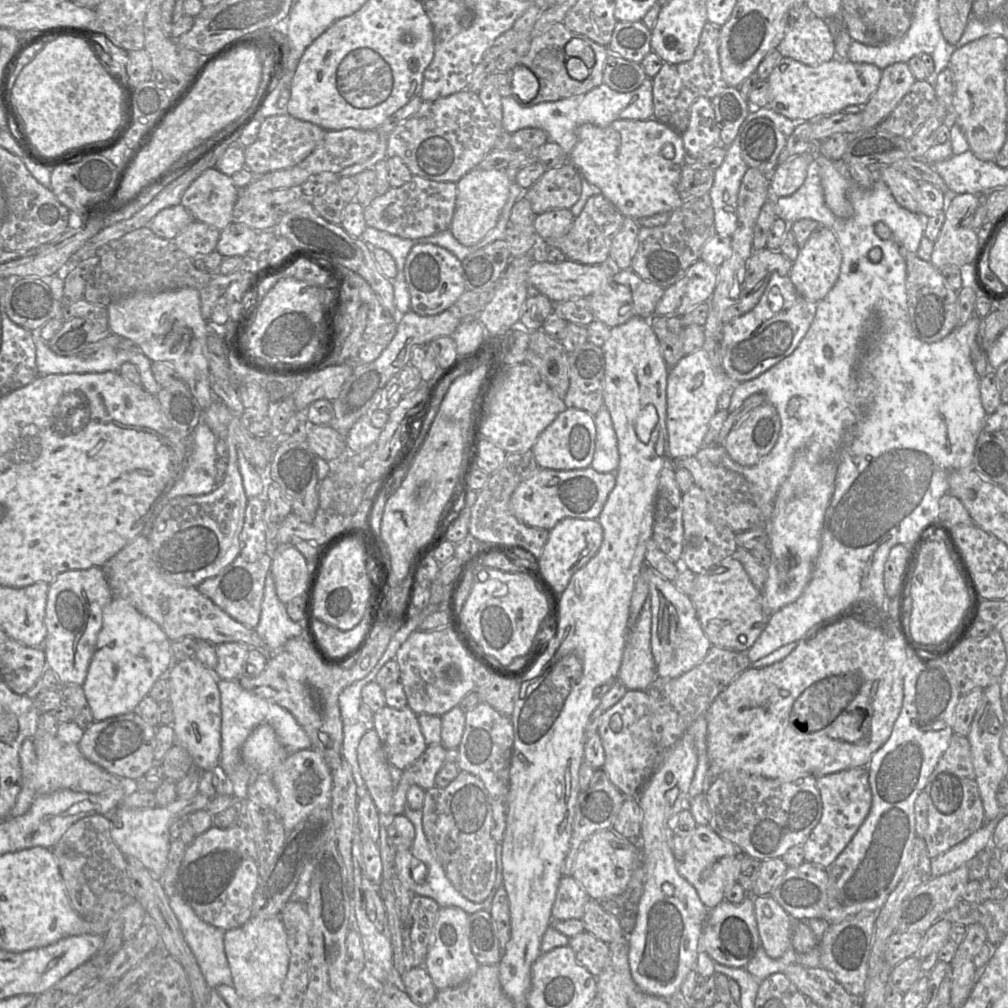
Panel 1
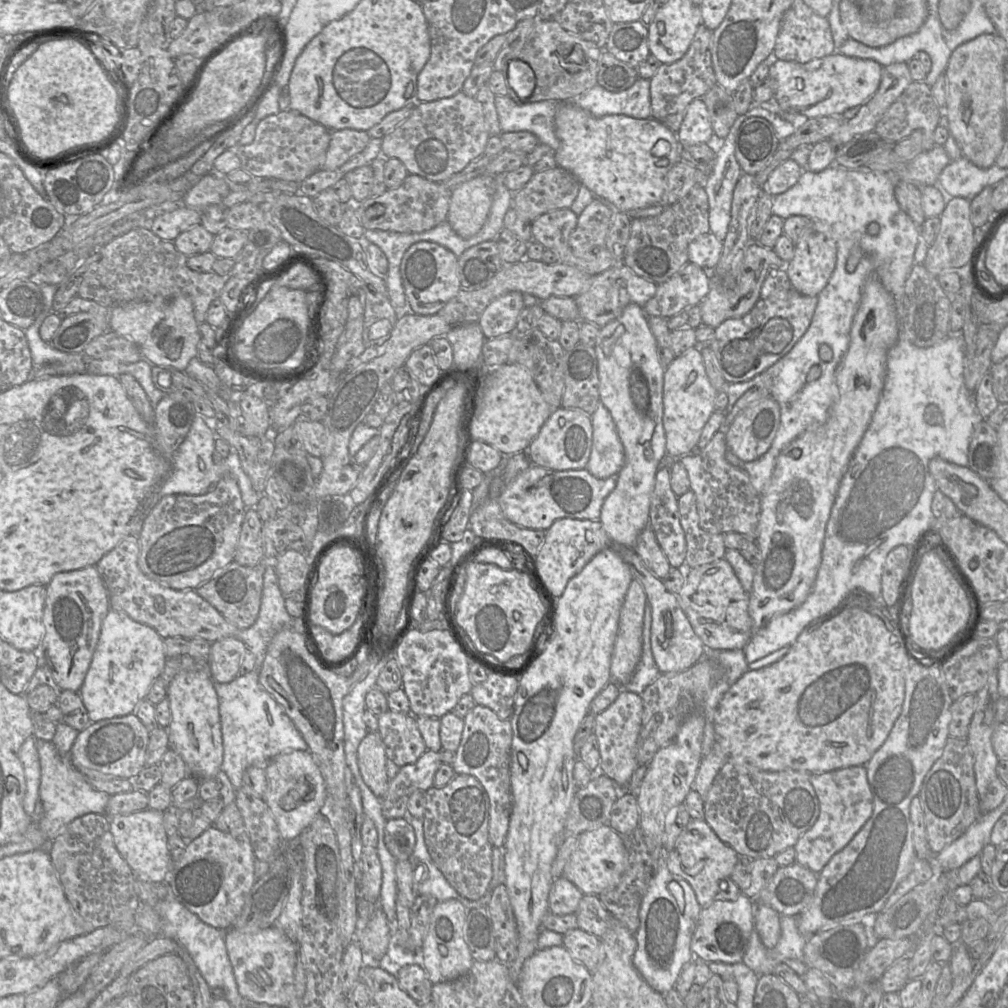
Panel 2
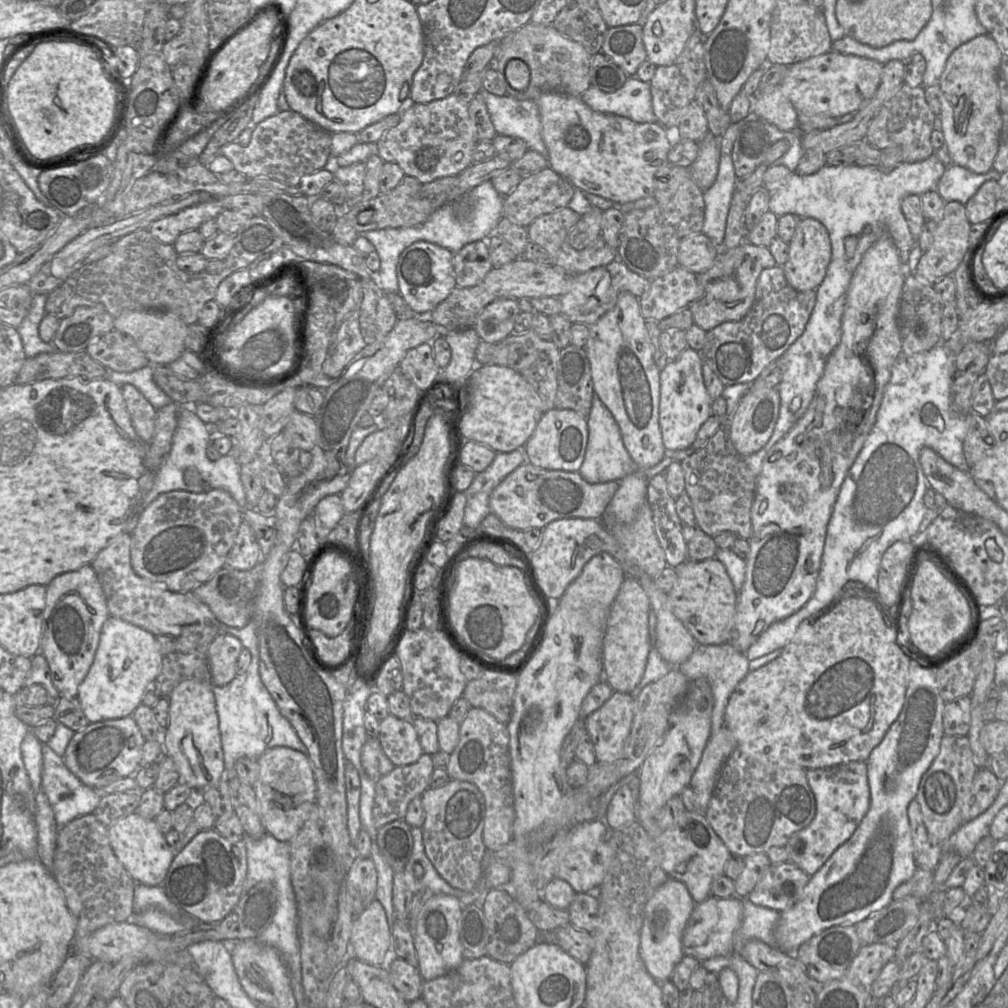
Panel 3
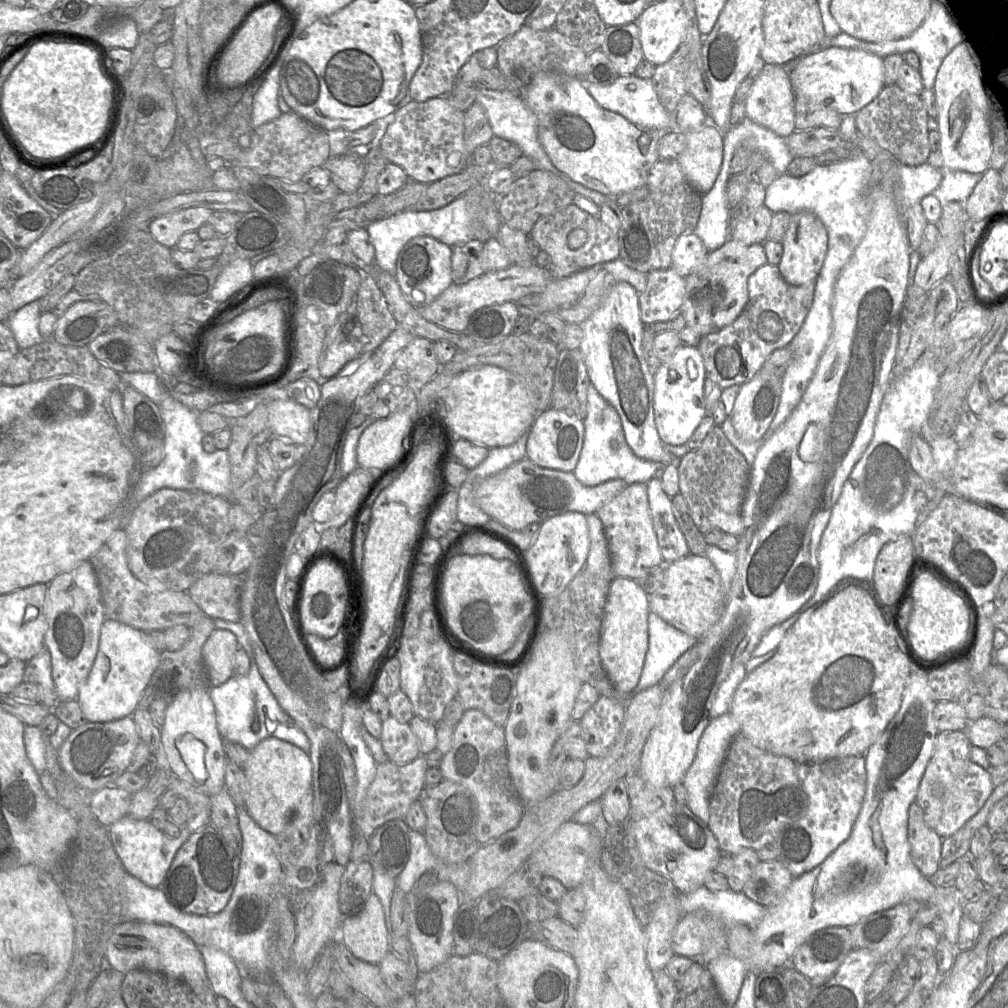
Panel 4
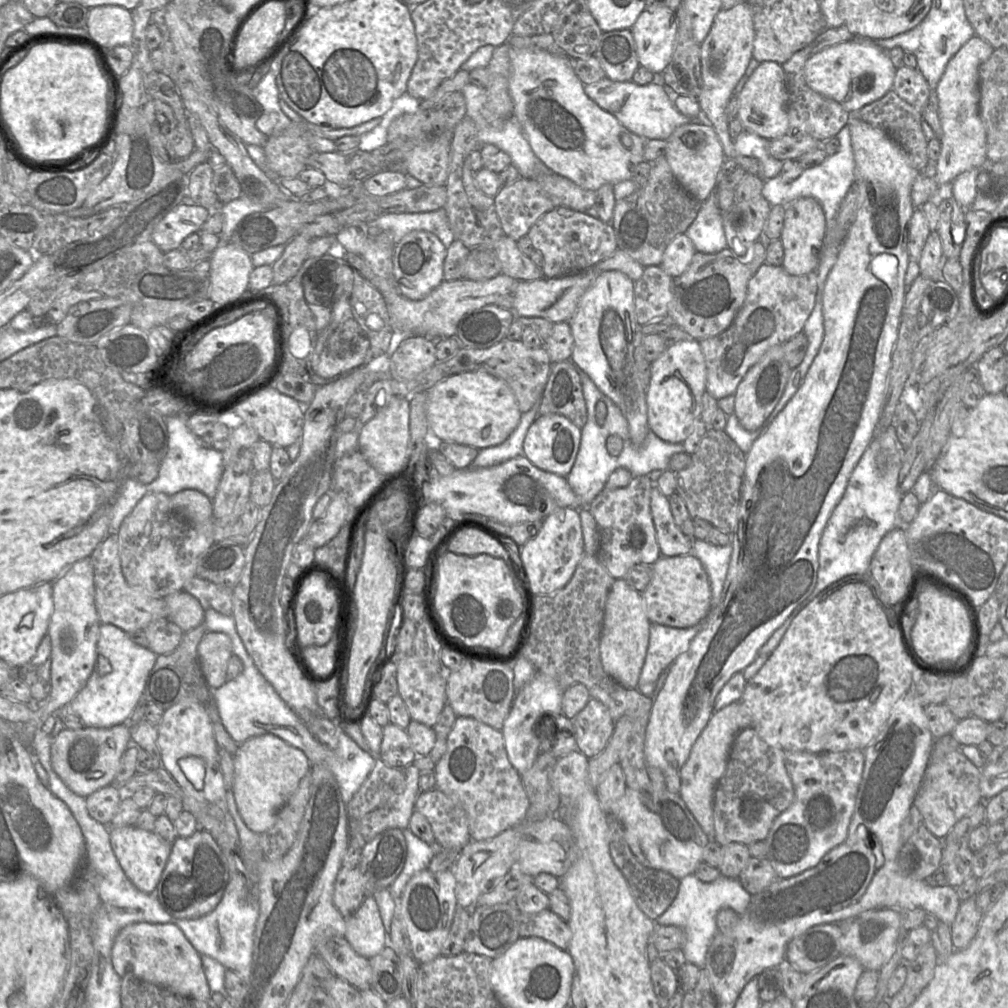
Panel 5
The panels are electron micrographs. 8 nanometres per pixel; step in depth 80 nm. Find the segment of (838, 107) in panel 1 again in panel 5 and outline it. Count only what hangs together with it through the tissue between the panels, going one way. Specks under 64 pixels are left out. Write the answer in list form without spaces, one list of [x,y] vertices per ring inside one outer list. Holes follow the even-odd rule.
[[[851,39],[811,56],[805,63],[804,76],[811,89],[835,100],[849,113],[856,114],[892,89],[896,70],[886,50],[870,39]]]

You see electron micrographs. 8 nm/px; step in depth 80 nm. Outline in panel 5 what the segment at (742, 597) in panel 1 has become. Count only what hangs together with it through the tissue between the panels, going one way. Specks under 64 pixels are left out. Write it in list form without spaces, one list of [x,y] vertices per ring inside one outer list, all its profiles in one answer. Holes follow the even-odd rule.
[[[692,552],[673,557],[661,555],[652,567],[651,581],[641,593],[651,623],[689,628],[708,616],[712,607],[711,585],[702,563]]]

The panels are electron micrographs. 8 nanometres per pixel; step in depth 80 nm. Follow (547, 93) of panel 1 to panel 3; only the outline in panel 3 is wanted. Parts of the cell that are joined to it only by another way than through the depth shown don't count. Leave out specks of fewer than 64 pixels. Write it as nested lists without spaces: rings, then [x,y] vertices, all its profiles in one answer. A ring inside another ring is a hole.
[[[528,22],[501,40],[489,67],[503,75],[506,95],[518,100],[535,100],[543,92],[580,97],[591,86],[589,70],[592,56],[582,44],[563,36],[552,24],[540,25]],[[558,54],[569,54],[569,60],[560,62]],[[511,59],[520,59],[529,67],[530,83],[524,91],[513,89],[505,77],[505,67]]]

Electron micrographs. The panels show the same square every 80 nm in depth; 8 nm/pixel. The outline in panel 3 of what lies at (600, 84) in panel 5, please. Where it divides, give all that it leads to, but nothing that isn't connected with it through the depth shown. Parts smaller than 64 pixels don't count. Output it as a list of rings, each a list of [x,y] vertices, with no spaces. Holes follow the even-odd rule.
[[[635,76],[629,77],[615,92],[604,92],[591,85],[580,95],[580,98],[595,112],[624,116],[638,123],[657,121],[652,108],[650,83],[641,81]]]

